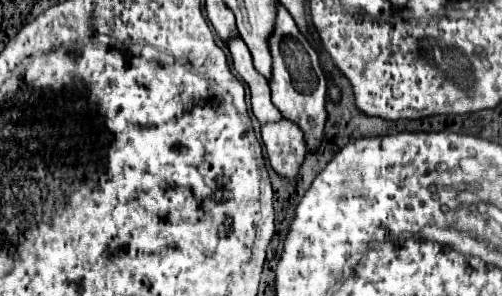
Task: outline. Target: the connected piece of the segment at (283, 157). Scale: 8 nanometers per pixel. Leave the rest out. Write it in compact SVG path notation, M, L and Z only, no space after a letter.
M282 119L278 123L268 123L262 127L262 141L268 165L280 177L294 179L306 157L302 131L288 119Z

